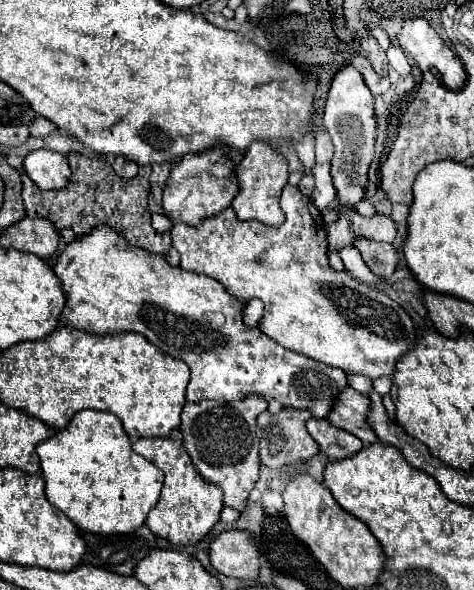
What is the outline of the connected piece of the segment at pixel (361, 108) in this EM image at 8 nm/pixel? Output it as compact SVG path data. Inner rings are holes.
M352 65L340 69L328 91L322 119L336 149L330 163L332 183L336 187L336 197L340 201L340 207L348 211L354 211L354 205L360 203L366 195L368 169L374 157L374 147L376 147L376 119L374 117L376 117L374 97L370 89L366 87L362 75Z

